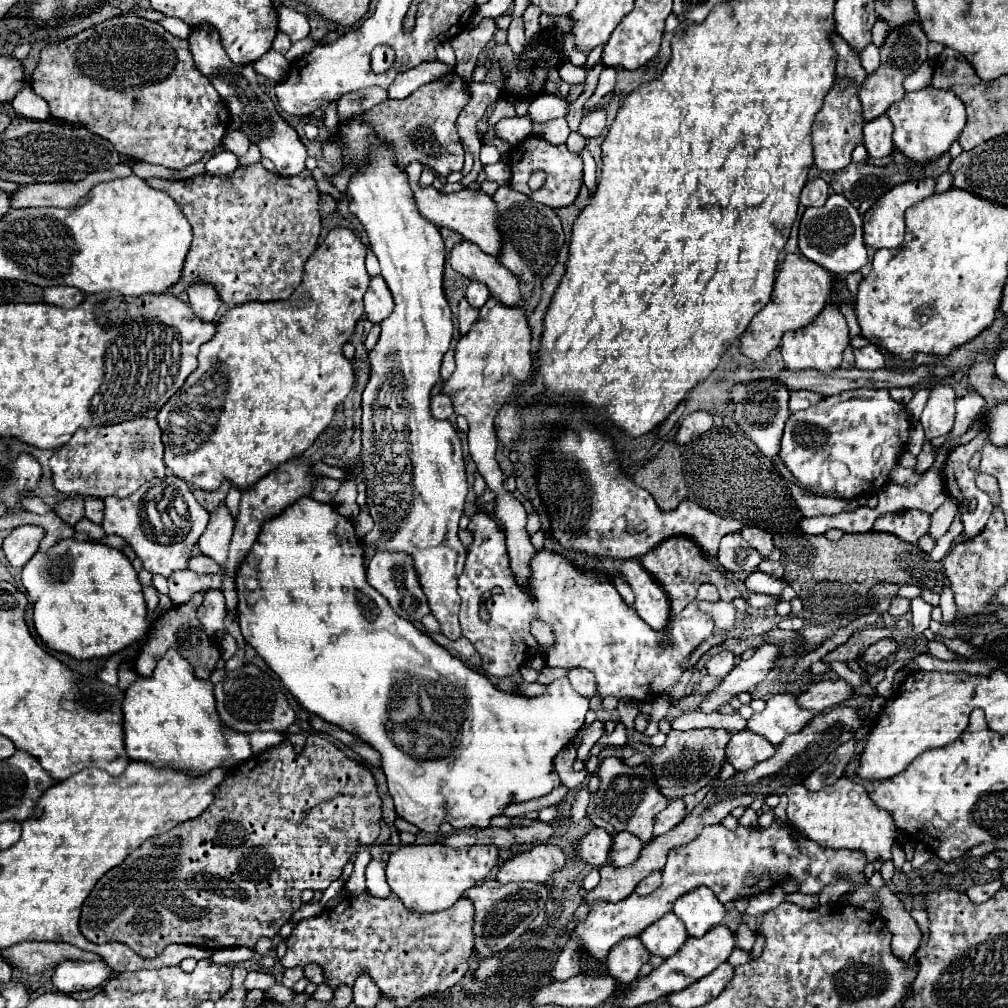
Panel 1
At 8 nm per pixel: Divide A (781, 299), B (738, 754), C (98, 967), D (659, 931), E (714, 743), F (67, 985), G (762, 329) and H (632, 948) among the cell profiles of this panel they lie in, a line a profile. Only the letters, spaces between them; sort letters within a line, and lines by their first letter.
A G
B
C F
D
E
H

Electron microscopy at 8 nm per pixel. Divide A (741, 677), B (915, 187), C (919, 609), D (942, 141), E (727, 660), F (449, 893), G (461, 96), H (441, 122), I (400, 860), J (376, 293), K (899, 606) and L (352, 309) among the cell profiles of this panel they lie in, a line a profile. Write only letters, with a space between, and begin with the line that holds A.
A
B
C
D
E
F I
G H
J
K
L

